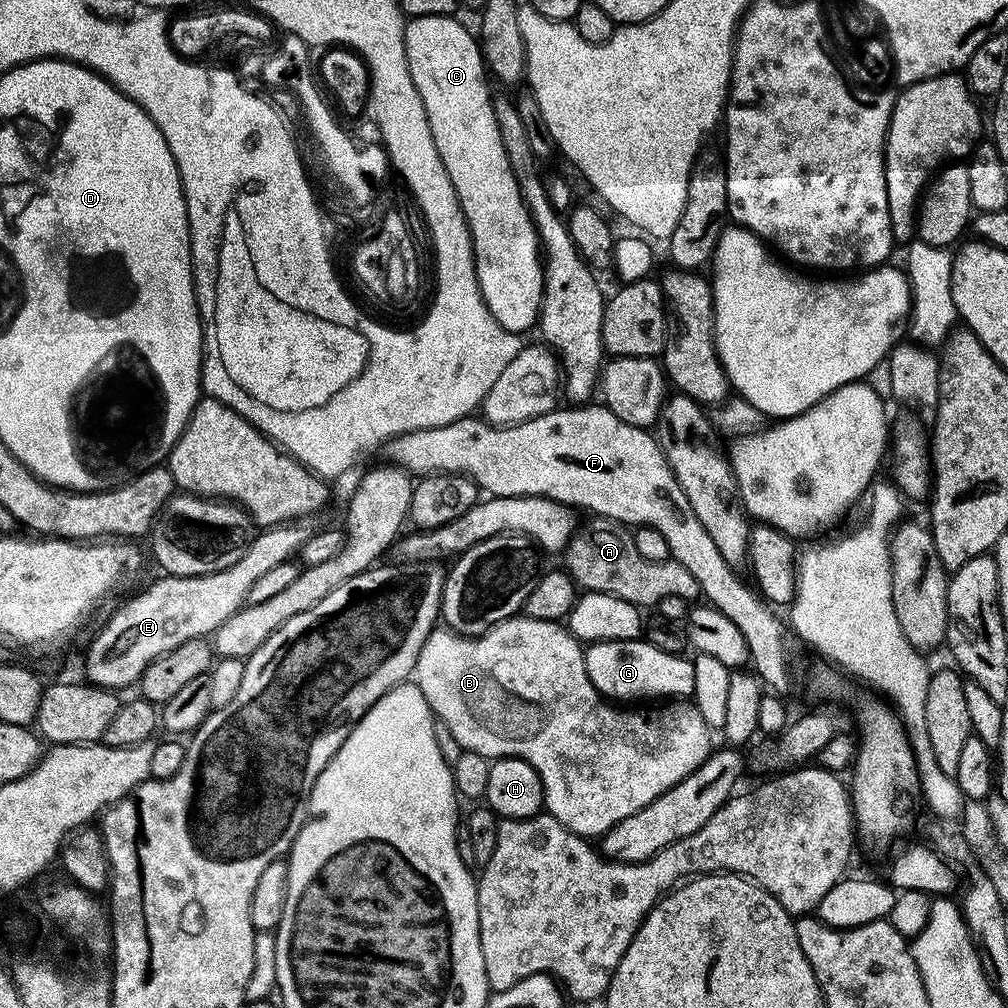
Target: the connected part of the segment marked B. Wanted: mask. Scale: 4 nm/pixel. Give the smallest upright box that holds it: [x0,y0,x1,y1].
[414,614,713,838]

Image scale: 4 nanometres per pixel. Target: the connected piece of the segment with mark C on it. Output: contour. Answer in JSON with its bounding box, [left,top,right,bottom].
[404,16,544,334]

